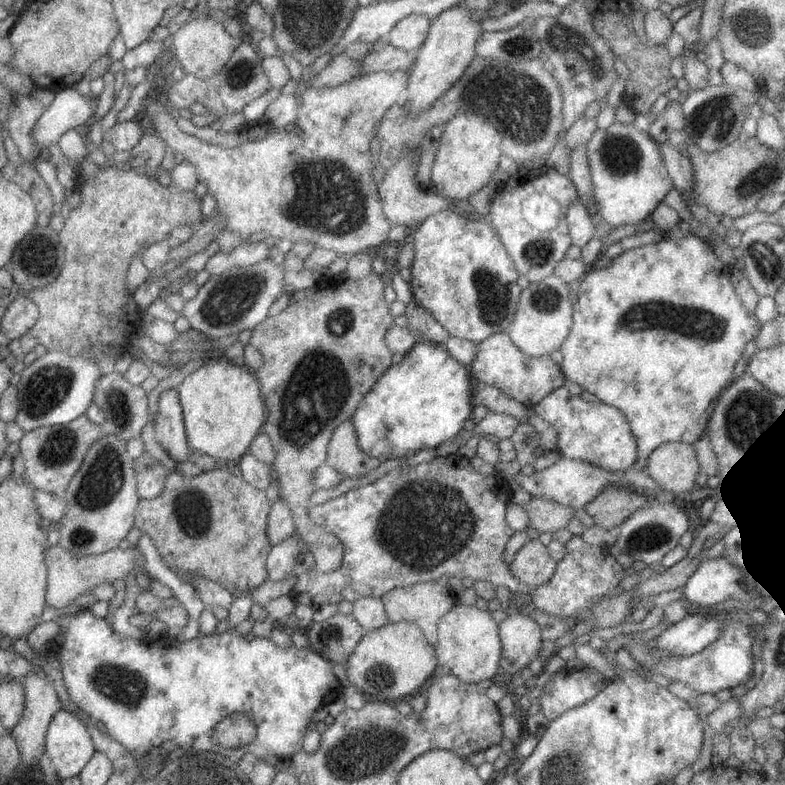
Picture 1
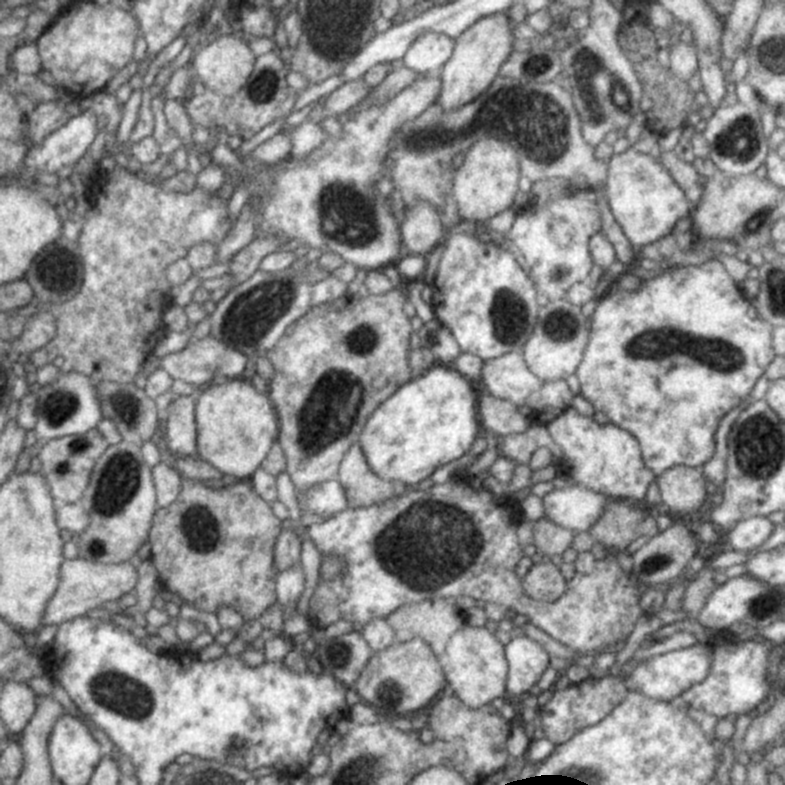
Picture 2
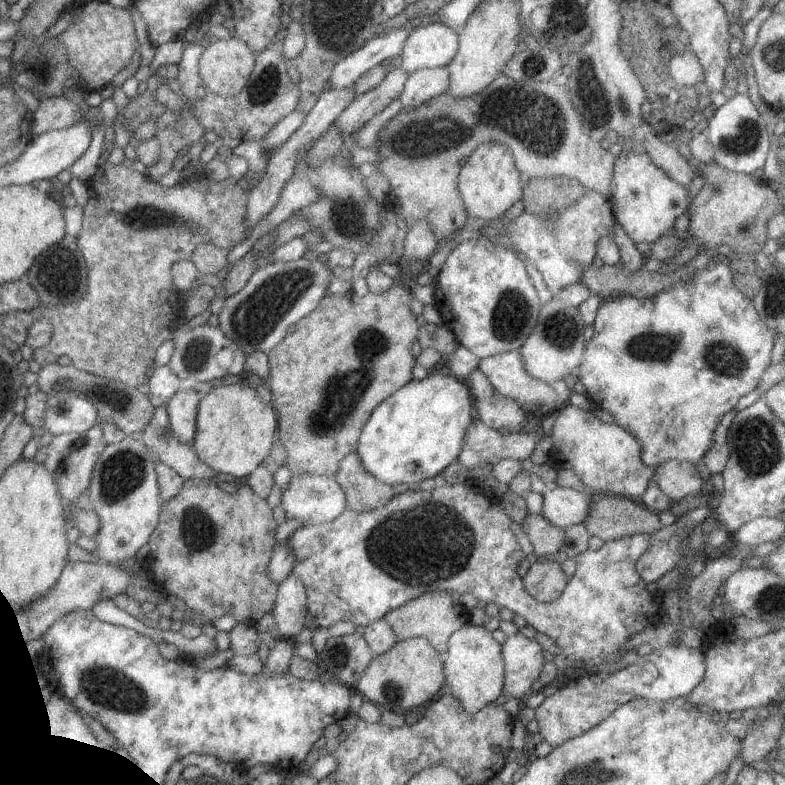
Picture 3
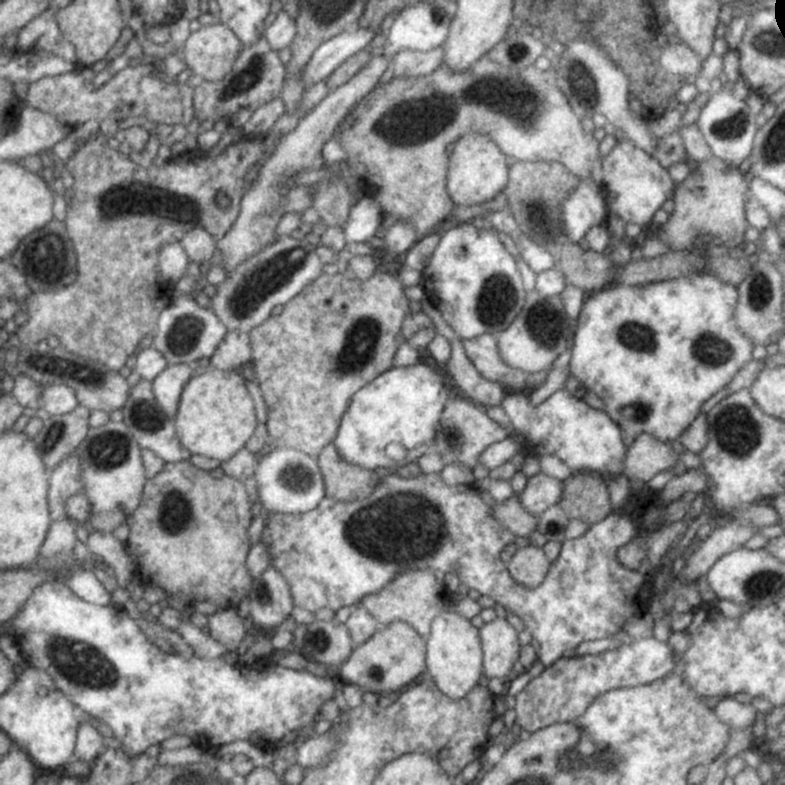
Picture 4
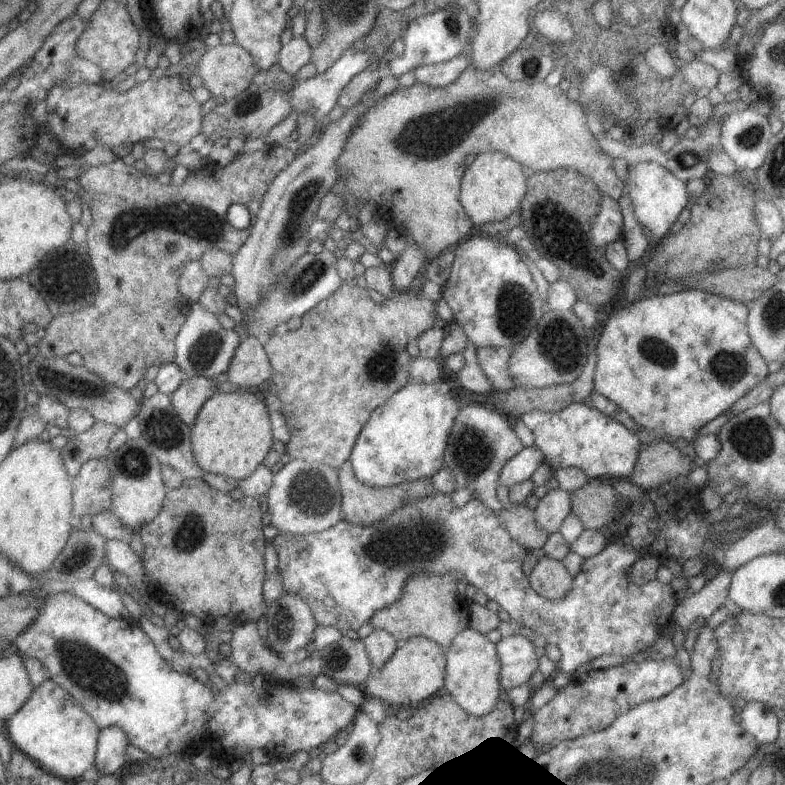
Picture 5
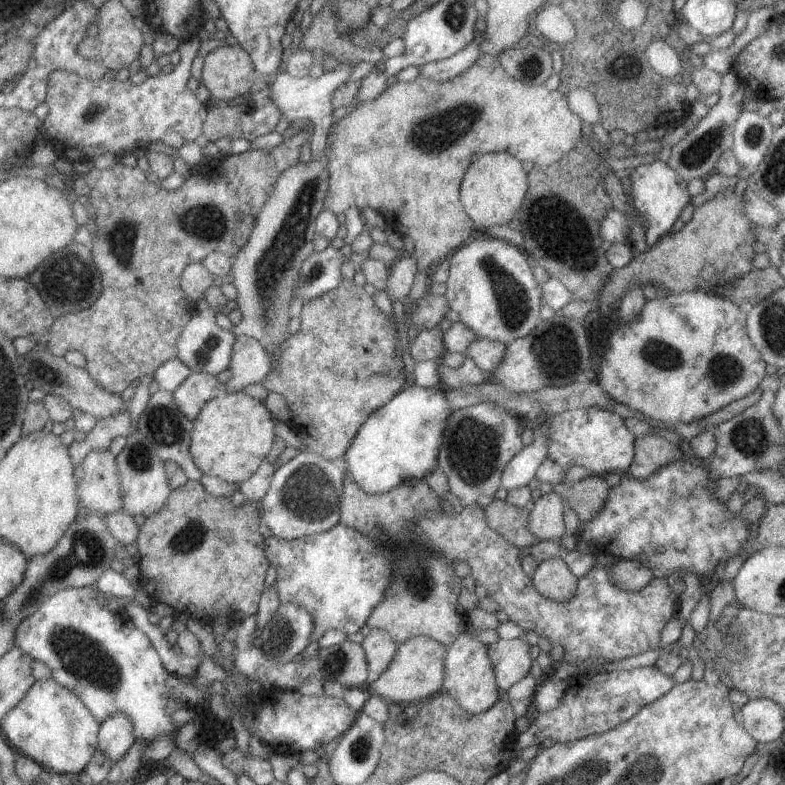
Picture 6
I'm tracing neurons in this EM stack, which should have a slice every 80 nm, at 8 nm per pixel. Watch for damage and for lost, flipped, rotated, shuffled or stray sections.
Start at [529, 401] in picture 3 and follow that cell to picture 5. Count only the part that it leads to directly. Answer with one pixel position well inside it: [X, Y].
[493, 362]

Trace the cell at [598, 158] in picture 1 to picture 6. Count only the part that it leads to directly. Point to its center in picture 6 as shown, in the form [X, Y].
[658, 192]

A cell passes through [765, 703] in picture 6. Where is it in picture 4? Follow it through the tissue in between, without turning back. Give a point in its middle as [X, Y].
[735, 715]

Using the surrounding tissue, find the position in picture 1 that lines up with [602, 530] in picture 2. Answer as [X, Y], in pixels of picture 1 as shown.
[591, 507]

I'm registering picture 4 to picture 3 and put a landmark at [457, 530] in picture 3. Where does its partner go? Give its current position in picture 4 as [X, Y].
[438, 515]

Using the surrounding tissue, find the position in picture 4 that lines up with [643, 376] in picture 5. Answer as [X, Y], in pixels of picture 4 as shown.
[626, 363]

